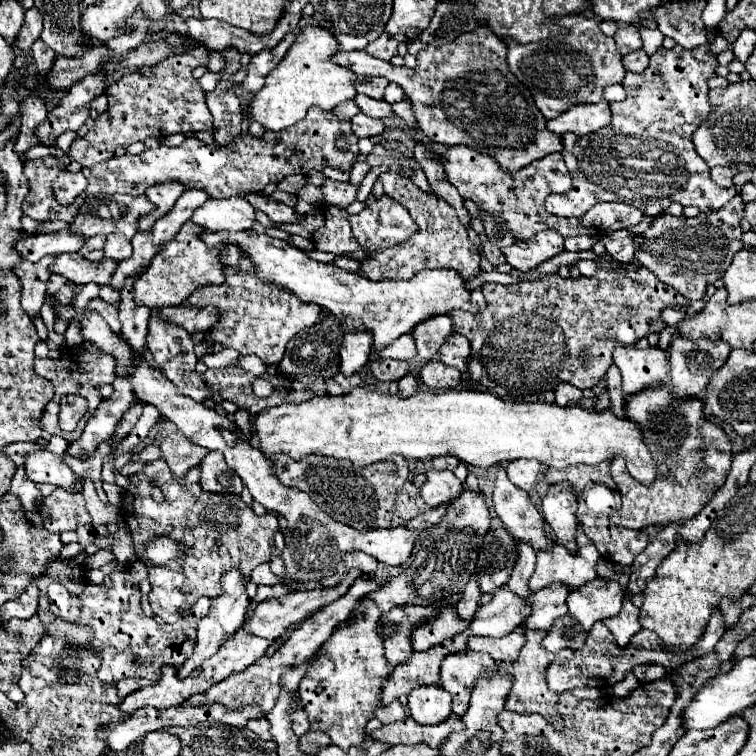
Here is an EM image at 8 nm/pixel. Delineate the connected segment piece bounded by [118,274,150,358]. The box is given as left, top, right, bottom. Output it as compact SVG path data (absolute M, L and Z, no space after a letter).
M136 274L126 278L124 288L120 292L120 322L122 322L122 338L132 344L132 350L136 356L144 358L146 350L146 334L148 334L148 320L150 320L150 308L136 308L134 296L132 296L132 284L136 280Z

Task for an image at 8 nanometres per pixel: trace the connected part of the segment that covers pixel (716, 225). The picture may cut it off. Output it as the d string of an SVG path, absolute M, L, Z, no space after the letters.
M732 198L724 208L712 214L698 214L696 218L670 216L668 212L656 216L650 228L634 238L635 258L652 270L664 284L678 290L688 300L702 300L706 288L722 278L734 254L744 248L740 218L744 216L742 198Z

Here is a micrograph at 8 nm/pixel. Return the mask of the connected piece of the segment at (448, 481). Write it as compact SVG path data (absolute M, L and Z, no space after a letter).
M428 470L420 494L426 500L426 504L434 508L458 498L462 494L462 482L450 470Z

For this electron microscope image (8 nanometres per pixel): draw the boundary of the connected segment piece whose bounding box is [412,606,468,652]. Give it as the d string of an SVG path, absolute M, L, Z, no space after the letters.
M444 606L440 610L440 616L432 622L432 624L422 624L414 630L414 636L412 636L412 646L414 650L418 652L426 652L430 650L432 646L456 636L458 632L462 632L464 628L468 626L468 622L464 624L458 616L456 616L456 610L454 606Z

